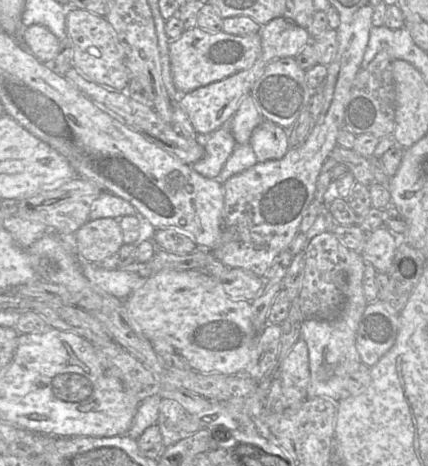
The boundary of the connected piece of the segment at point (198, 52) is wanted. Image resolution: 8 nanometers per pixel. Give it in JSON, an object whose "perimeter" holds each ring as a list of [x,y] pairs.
{"perimeter":[[[195,26],[185,30],[180,38],[170,40],[171,74],[175,88],[186,94],[199,87],[220,81],[252,66],[262,51],[260,33],[244,36],[219,31],[211,33]]]}

